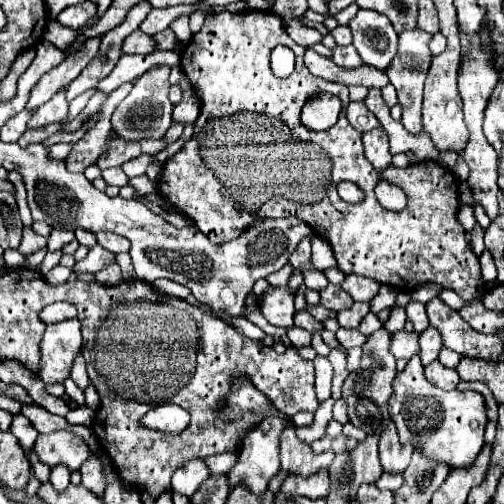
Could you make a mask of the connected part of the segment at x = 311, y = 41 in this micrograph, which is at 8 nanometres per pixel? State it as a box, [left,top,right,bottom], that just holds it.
[285,19,323,49]

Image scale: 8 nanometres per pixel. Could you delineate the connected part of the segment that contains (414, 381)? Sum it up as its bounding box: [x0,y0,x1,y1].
[389,357,485,469]

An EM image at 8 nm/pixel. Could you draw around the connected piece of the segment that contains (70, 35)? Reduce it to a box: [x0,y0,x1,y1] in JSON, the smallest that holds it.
[45,21,81,49]

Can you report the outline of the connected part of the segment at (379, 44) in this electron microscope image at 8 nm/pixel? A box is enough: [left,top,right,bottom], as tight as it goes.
[349,9,397,71]

